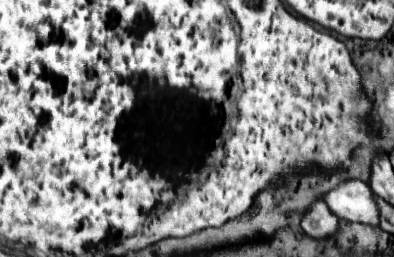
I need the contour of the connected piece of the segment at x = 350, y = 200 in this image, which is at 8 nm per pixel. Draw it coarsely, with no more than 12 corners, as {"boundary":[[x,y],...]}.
{"boundary":[[342,180],[322,200],[342,220],[378,224],[372,190]]}

